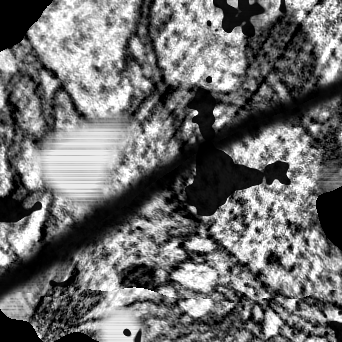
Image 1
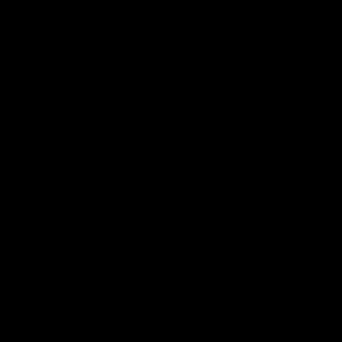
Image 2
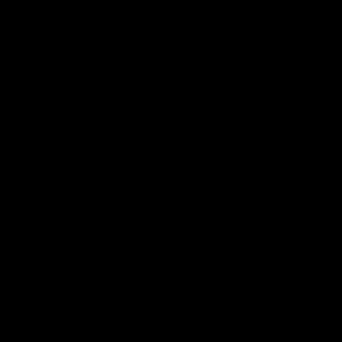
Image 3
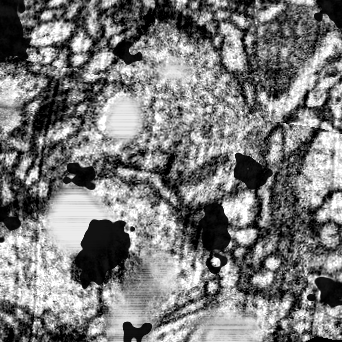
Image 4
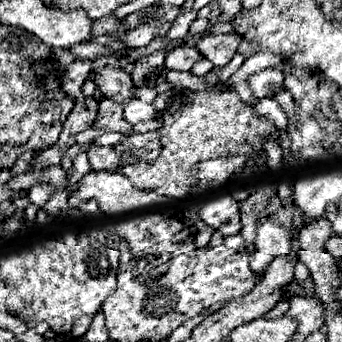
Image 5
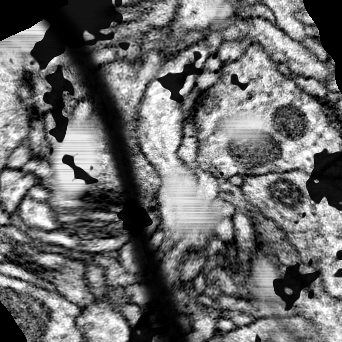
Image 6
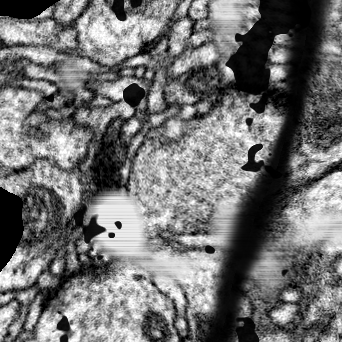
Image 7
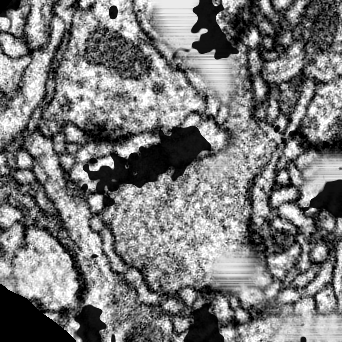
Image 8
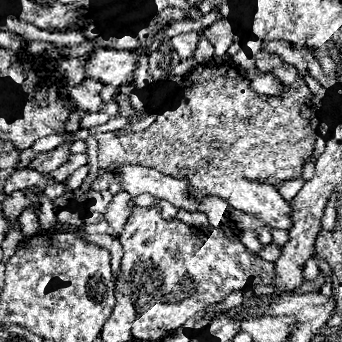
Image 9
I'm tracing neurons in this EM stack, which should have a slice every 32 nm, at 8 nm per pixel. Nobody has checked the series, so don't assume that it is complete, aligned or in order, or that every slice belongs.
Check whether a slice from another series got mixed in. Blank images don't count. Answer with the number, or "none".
1

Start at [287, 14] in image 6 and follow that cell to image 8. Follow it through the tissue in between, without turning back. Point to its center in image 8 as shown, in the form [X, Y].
[2, 71]

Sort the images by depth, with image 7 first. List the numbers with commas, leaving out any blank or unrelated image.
7, 4, 8, 9, 5, 6

